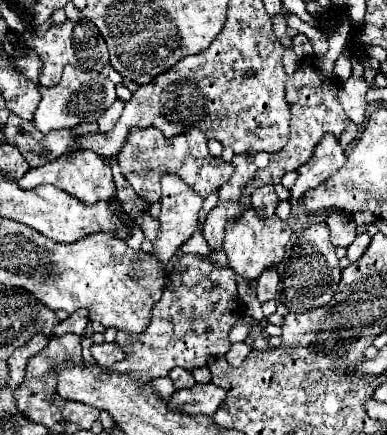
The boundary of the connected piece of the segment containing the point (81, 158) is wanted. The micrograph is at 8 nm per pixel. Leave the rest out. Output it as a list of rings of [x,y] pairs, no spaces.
[[[81,150],[81,152],[69,152],[69,154],[63,154],[59,156],[55,162],[49,162],[45,166],[39,166],[39,168],[31,168],[23,178],[19,178],[17,182],[23,190],[33,190],[41,184],[53,184],[57,188],[61,188],[63,192],[79,198],[81,202],[87,202],[87,204],[95,204],[99,200],[111,200],[115,198],[115,182],[111,178],[111,168],[109,164],[105,164],[105,160],[91,152],[91,150]]]

